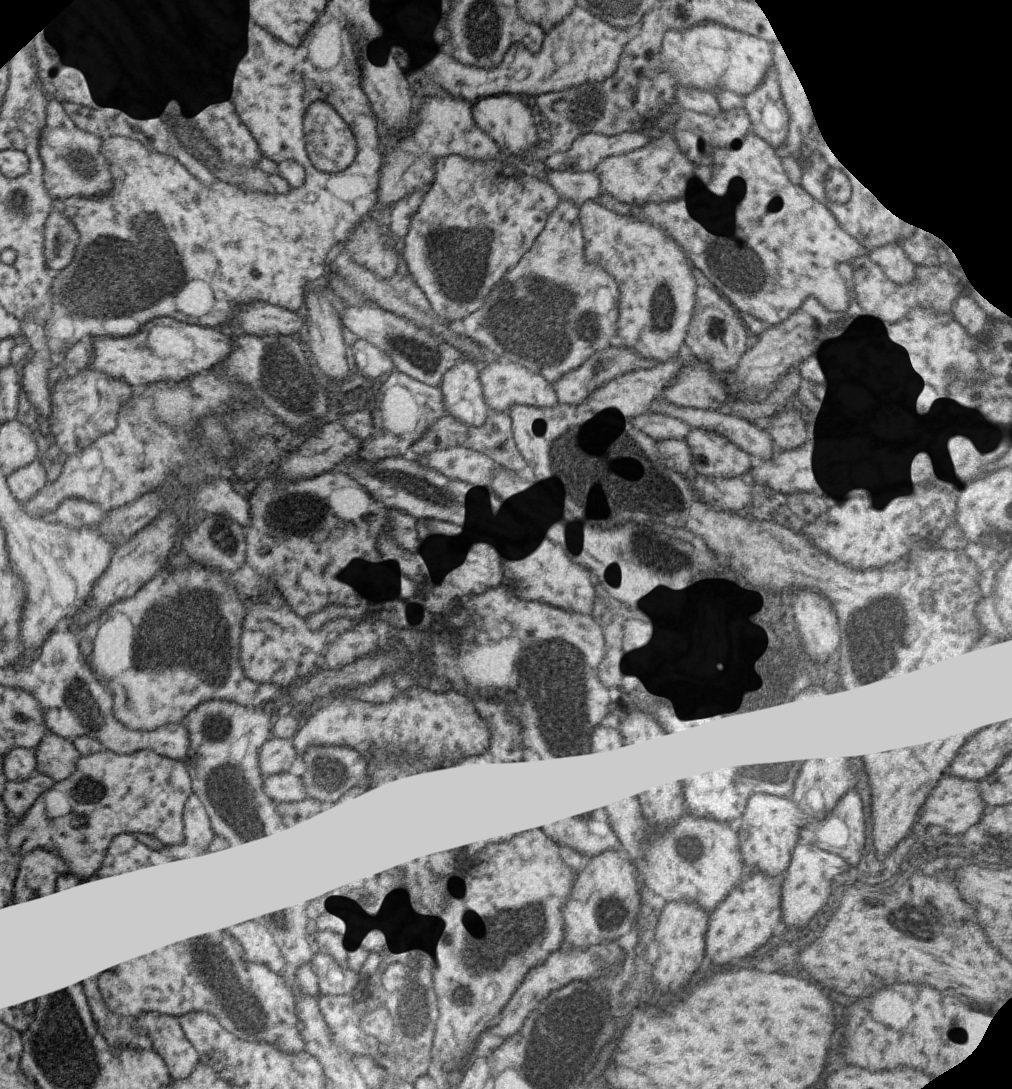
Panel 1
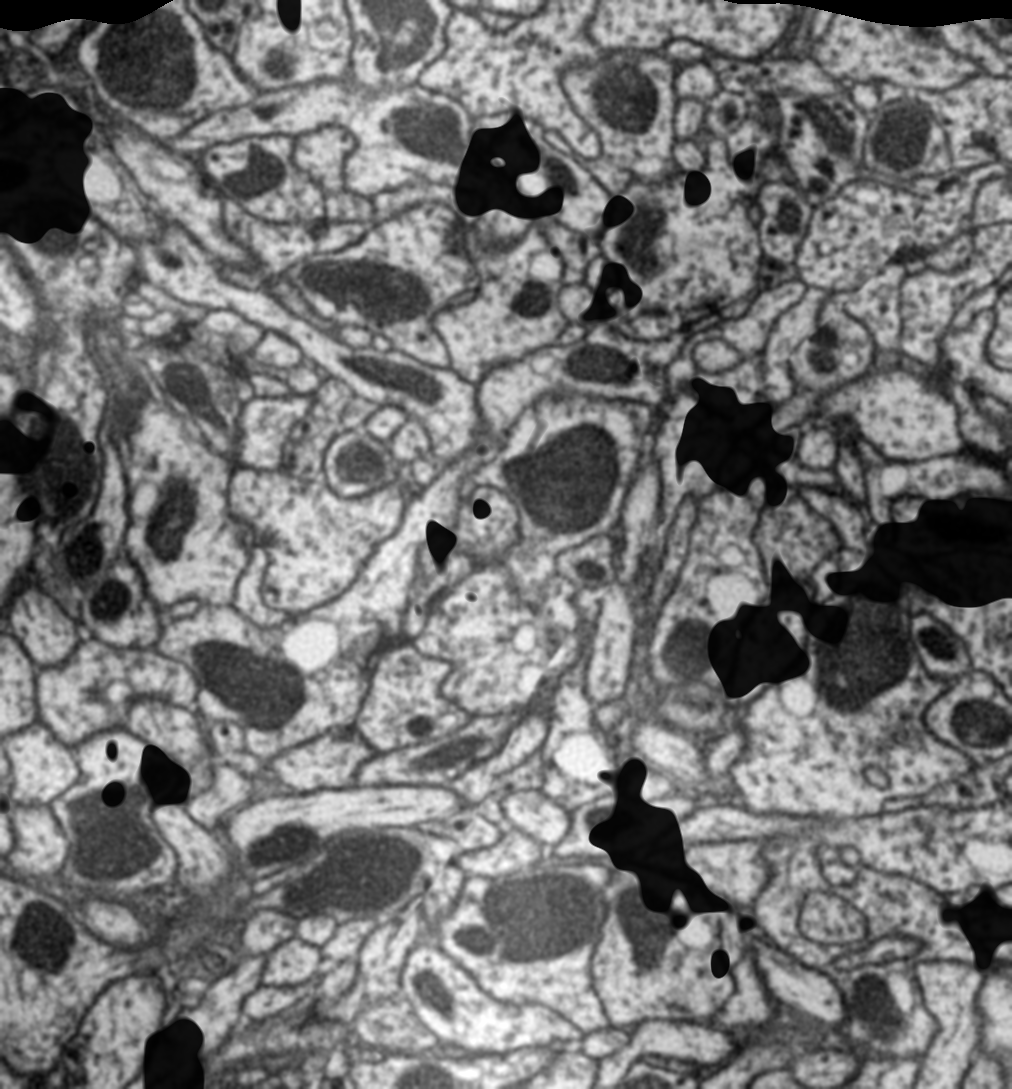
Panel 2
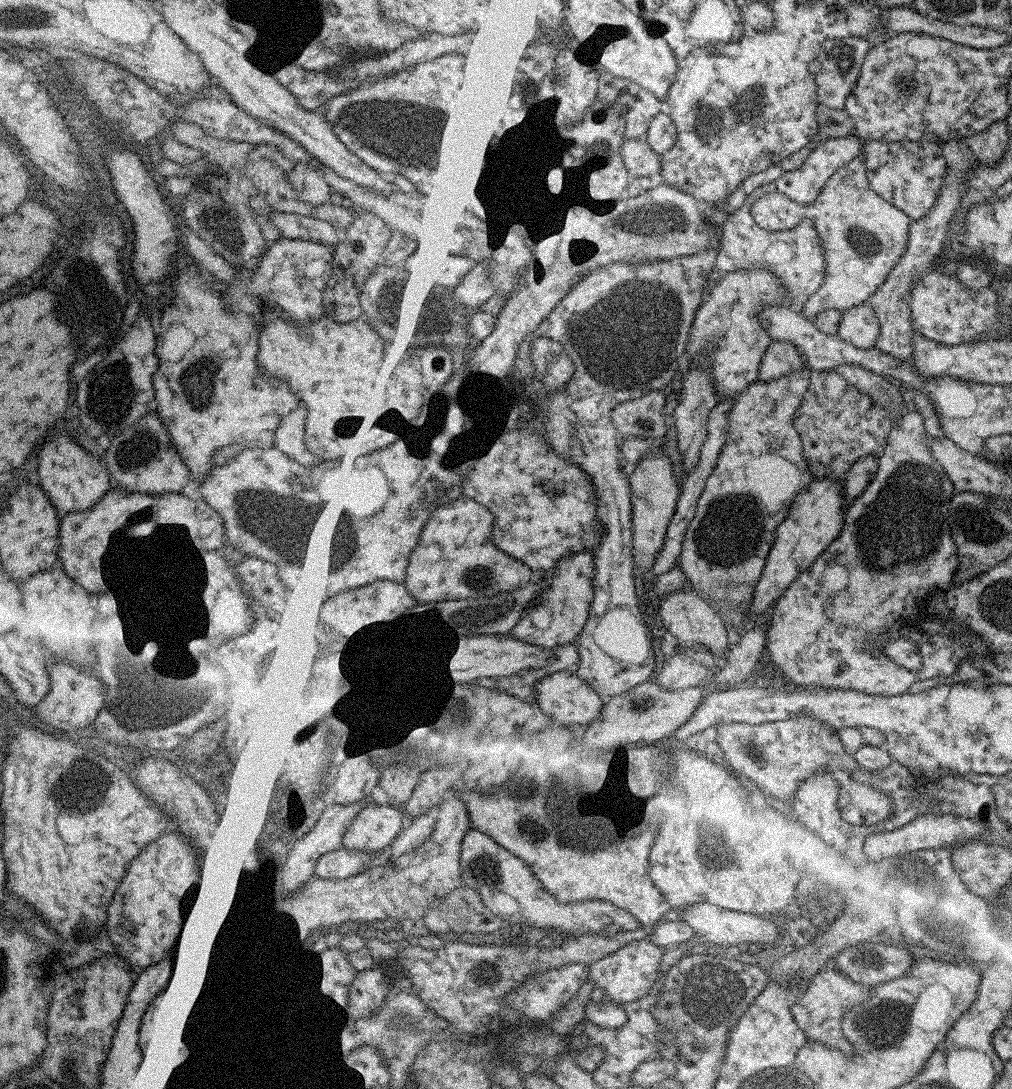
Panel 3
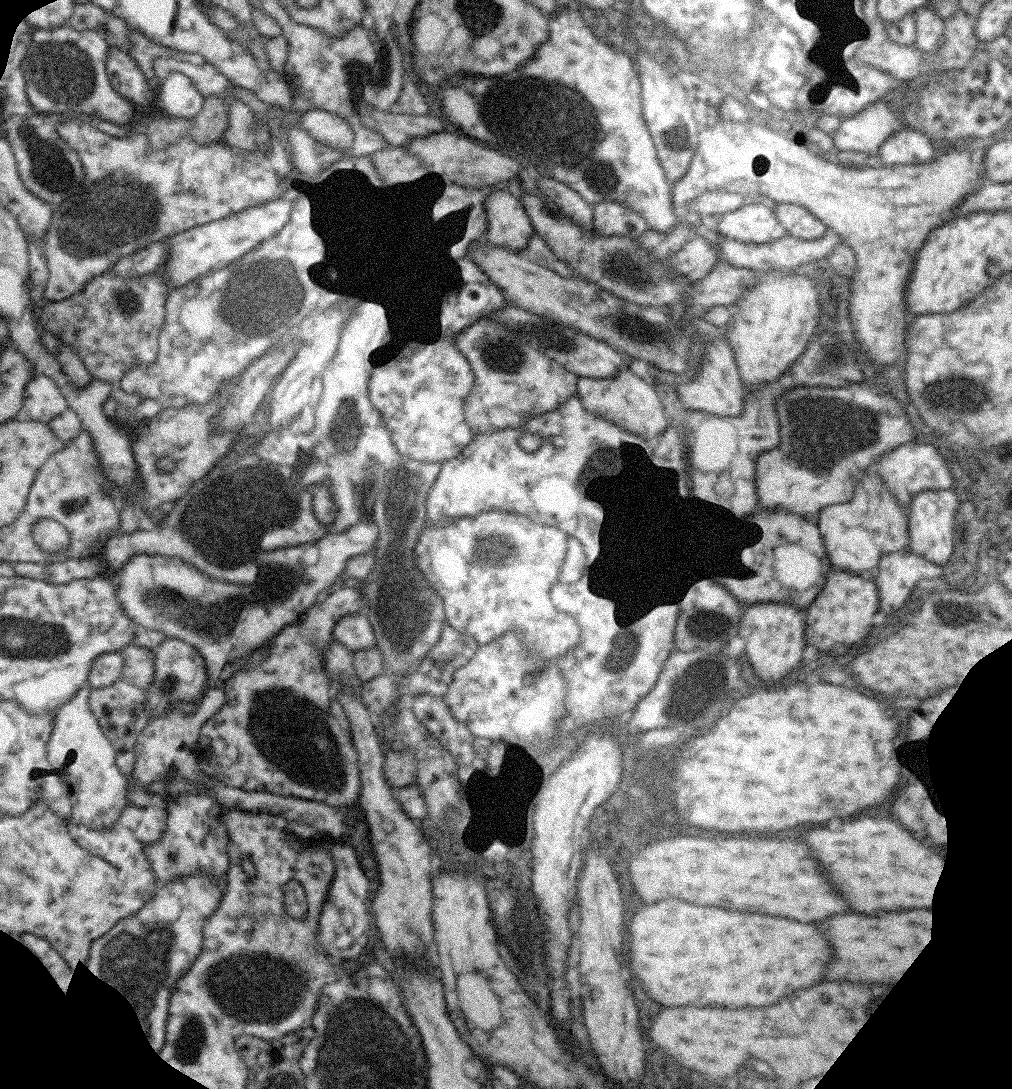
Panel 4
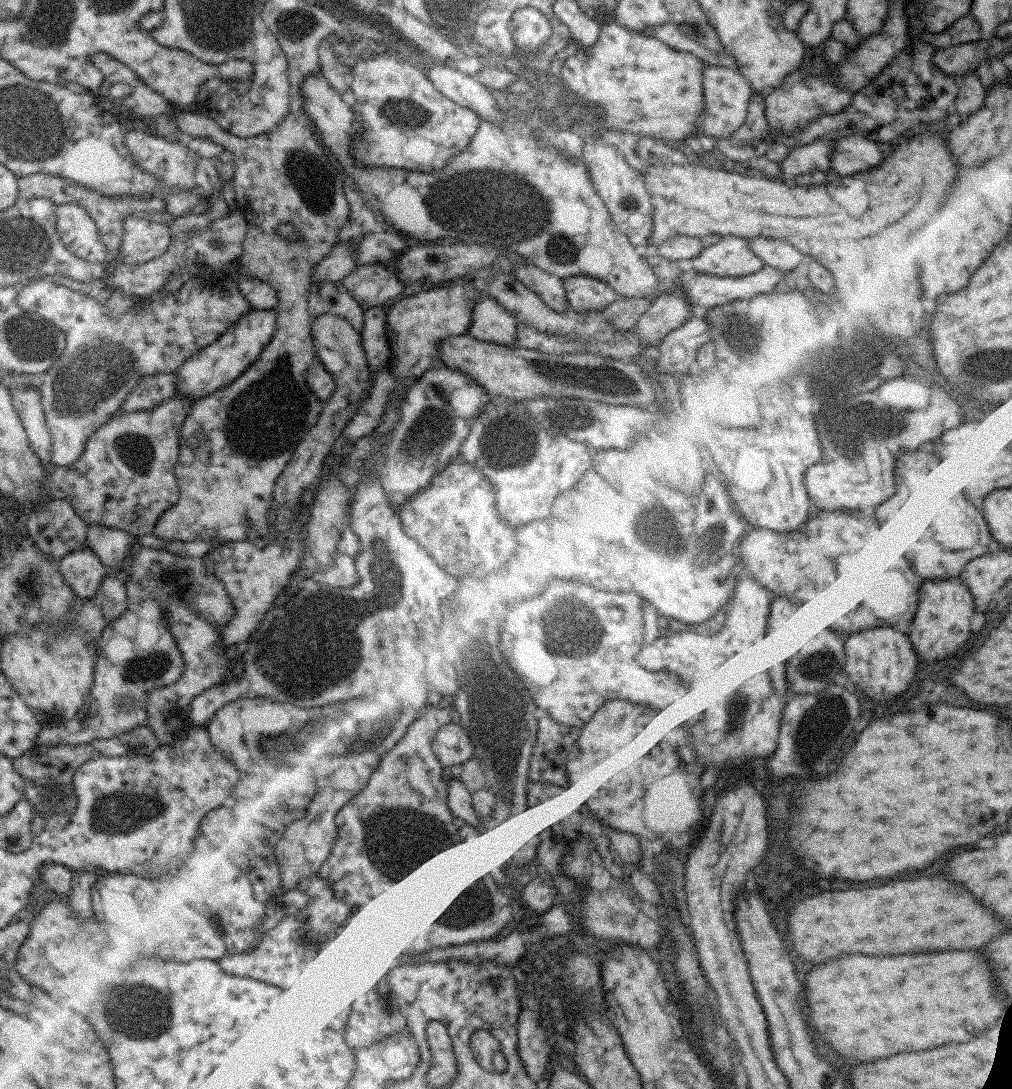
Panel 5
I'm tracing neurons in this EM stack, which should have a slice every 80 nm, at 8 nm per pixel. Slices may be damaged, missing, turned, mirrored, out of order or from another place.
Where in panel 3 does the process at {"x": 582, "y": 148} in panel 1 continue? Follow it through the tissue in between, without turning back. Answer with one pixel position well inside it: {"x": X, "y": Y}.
{"x": 713, "y": 923}

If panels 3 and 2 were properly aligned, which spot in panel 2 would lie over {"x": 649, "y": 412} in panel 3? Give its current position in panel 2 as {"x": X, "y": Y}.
{"x": 586, "y": 558}

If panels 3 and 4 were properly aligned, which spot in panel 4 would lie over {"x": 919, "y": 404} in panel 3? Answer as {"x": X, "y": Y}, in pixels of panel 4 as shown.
{"x": 36, "y": 300}

